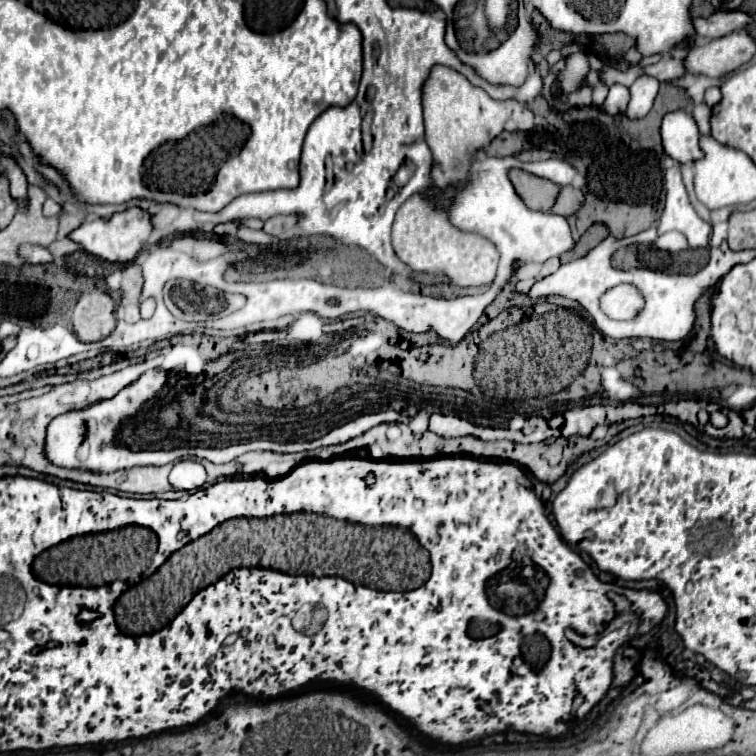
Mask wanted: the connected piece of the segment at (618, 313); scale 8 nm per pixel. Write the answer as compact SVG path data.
M630 283L616 285L600 297L600 309L616 321L636 319L636 315L640 315L640 307L644 307L644 297Z

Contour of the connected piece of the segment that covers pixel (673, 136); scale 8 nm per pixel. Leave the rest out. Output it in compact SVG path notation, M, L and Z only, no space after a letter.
M674 111L664 117L662 143L666 155L678 163L694 163L700 159L700 131L694 117L686 111Z

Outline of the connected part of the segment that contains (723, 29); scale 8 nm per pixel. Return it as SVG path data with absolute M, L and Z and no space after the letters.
M740 9L738 11L714 11L710 17L694 19L698 37L708 37L708 39L716 39L732 31L746 31L748 23L752 23L752 15Z

